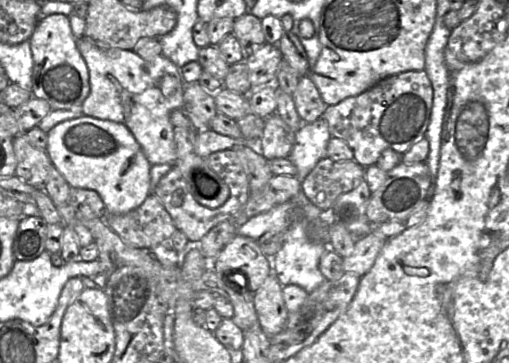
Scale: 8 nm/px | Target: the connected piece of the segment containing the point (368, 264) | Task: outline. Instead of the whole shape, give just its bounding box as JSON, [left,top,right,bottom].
[343,231,389,277]

